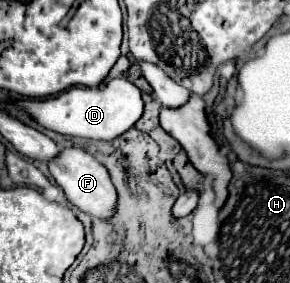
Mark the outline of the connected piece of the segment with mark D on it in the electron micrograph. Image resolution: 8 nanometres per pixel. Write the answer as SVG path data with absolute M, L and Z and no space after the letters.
M114 78L96 88L84 88L84 86L70 88L44 102L20 100L20 106L28 114L32 114L32 118L38 120L44 128L50 128L54 132L92 140L114 140L136 124L136 120L142 116L144 100L142 92L130 80Z

